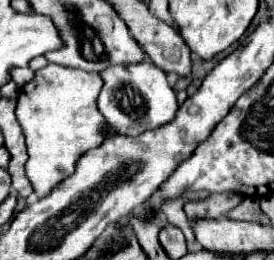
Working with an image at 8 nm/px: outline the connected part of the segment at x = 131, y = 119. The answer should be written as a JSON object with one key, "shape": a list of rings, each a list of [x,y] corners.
{"shape":[[[149,61],[137,65],[115,65],[101,71],[99,77],[103,79],[103,89],[97,97],[97,107],[117,133],[135,137],[175,119],[179,105],[171,85],[167,83],[167,75],[155,65],[149,65]]]}

